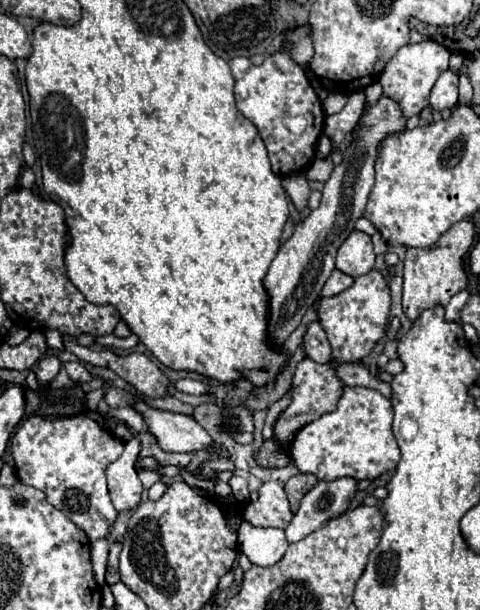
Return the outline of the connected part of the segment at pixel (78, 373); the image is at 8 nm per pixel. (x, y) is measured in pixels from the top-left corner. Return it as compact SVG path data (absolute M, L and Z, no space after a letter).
M70 361L70 363L66 363L64 367L66 367L70 379L76 381L76 383L88 383L88 381L92 379L90 371L88 371L80 361Z

